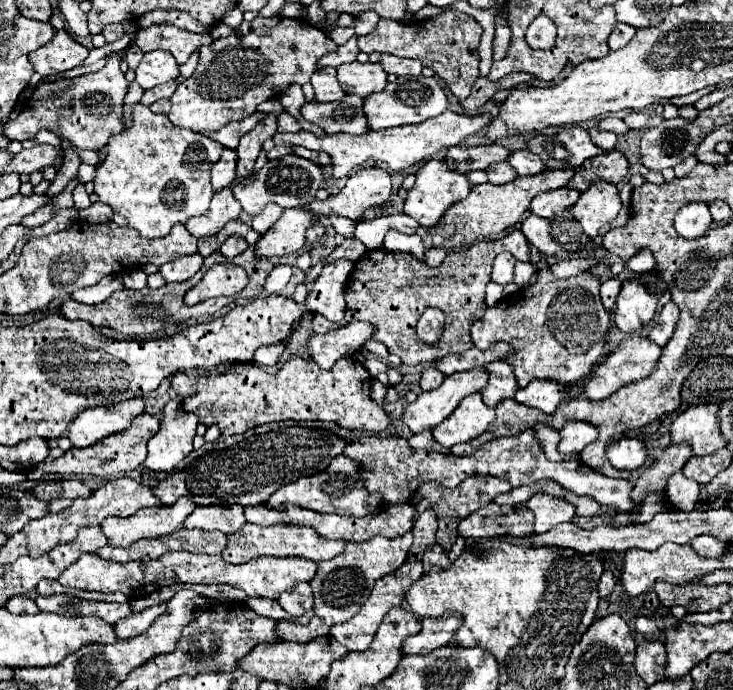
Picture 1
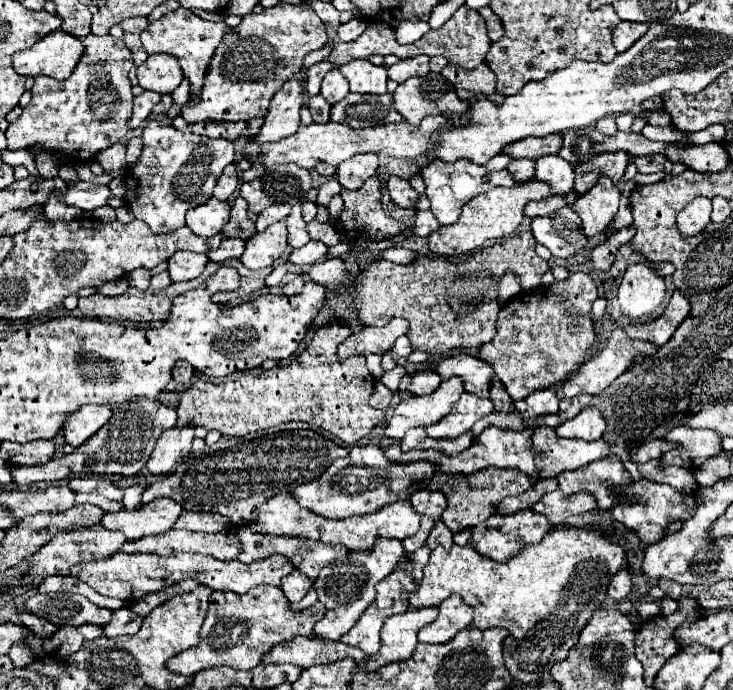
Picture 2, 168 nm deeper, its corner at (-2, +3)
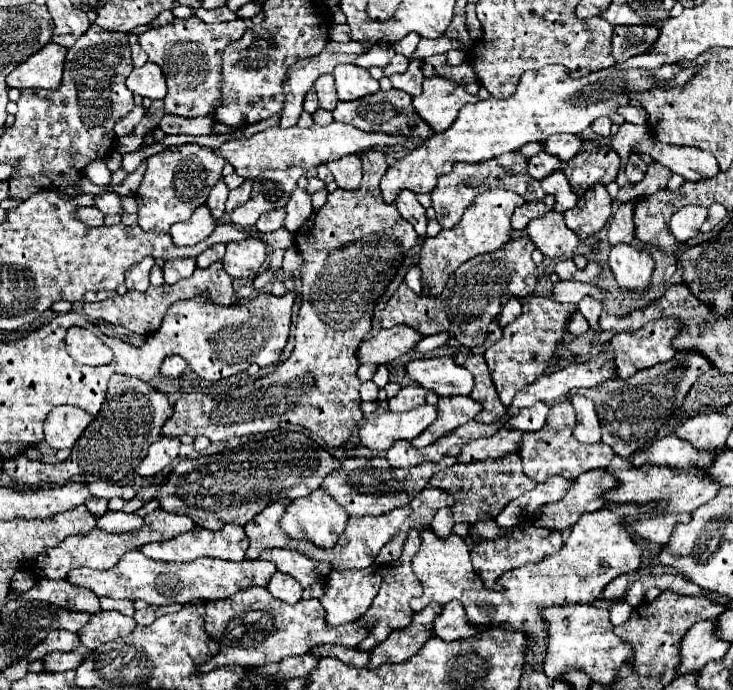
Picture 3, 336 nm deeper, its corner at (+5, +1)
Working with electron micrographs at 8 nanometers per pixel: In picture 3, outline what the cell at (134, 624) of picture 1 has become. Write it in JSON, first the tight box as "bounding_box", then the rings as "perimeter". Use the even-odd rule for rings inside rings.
{"bounding_box":[78,612,136,648],"perimeter":[[[98,612],[88,620],[88,624],[82,626],[78,636],[84,646],[98,648],[110,640],[128,636],[134,628],[136,628],[134,618],[128,618],[120,612]]]}

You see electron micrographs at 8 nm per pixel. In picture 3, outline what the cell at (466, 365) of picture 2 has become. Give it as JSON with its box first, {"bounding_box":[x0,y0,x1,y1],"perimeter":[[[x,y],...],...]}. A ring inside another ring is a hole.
{"bounding_box":[404,356,474,396],"perimeter":[[[450,356],[418,358],[404,364],[404,370],[416,384],[438,396],[468,396],[474,388],[472,374],[458,366]]]}

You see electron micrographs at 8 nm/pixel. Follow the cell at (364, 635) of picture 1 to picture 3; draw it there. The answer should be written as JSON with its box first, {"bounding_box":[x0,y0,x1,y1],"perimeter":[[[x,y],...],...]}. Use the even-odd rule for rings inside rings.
{"bounding_box":[358,528,422,650],"perimeter":[[[410,528],[408,530],[408,538],[404,542],[402,556],[396,562],[382,566],[382,586],[380,586],[380,592],[374,598],[370,610],[362,618],[362,622],[368,622],[371,628],[368,637],[358,644],[360,650],[372,650],[376,644],[384,641],[393,630],[406,628],[412,622],[414,610],[410,608],[410,600],[414,596],[422,594],[422,586],[420,586],[418,578],[416,578],[416,574],[412,570],[412,558],[414,558],[418,548],[420,548],[420,532],[416,528]]]}

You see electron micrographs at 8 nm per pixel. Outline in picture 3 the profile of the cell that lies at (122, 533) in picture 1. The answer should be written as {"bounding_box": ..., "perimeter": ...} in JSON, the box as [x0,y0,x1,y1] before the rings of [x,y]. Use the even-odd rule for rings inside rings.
{"bounding_box":[98,512,142,532],"perimeter":[[[110,512],[98,518],[98,528],[106,532],[130,532],[140,524],[142,524],[142,518],[126,512]]]}

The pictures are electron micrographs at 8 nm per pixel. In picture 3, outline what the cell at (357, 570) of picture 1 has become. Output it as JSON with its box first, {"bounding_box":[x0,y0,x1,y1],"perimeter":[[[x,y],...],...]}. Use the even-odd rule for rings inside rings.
{"bounding_box":[320,564,382,626],"perimeter":[[[376,564],[366,570],[330,572],[326,594],[320,598],[322,606],[326,608],[326,622],[330,626],[340,626],[362,618],[378,594],[380,582],[382,574],[380,566]]]}

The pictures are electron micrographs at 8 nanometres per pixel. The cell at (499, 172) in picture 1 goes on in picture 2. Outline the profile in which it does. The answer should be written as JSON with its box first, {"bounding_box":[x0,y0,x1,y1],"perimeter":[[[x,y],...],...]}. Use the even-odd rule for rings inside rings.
{"bounding_box":[507,160,535,182],"perimeter":[[[513,160],[507,170],[511,172],[511,176],[515,176],[515,180],[525,182],[533,178],[533,168],[535,168],[535,160]]]}

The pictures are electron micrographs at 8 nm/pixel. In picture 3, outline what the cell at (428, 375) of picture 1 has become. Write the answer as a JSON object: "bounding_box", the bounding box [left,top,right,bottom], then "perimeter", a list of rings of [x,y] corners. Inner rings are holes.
{"bounding_box":[388,384,438,412],"perimeter":[[[418,384],[404,386],[392,400],[388,400],[388,410],[392,412],[408,412],[420,404],[436,404],[438,396]]]}

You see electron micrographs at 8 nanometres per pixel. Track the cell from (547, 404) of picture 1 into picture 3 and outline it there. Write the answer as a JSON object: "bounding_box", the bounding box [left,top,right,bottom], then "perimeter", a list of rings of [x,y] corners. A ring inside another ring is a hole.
{"bounding_box":[506,402,550,432],"perimeter":[[[536,402],[530,408],[522,408],[518,416],[514,416],[506,422],[506,426],[512,430],[520,430],[520,432],[536,432],[544,426],[548,410],[550,408],[544,402]]]}

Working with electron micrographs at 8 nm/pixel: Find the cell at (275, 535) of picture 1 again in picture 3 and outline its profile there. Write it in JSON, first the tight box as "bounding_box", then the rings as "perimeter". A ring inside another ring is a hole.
{"bounding_box":[260,548,330,588],"perimeter":[[[282,548],[264,550],[260,558],[272,560],[280,572],[290,574],[292,578],[296,578],[302,588],[308,588],[314,582],[324,580],[322,576],[328,576],[328,572],[330,572],[328,562],[310,560],[310,558],[302,556],[300,552],[292,552],[292,550],[282,550]]]}

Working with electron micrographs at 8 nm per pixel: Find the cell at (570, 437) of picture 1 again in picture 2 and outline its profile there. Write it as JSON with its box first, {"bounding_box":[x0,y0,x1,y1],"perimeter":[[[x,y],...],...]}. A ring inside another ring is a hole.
{"bounding_box":[557,408,605,440],"perimeter":[[[585,408],[575,418],[557,426],[561,438],[581,438],[581,440],[599,440],[605,432],[605,420],[597,408]]]}

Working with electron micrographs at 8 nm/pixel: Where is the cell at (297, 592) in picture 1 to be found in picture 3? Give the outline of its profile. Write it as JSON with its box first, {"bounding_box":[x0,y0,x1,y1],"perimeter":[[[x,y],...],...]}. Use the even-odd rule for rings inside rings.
{"bounding_box":[266,572,302,604],"perimeter":[[[276,572],[276,574],[270,578],[266,590],[268,590],[274,598],[278,598],[278,600],[282,600],[282,602],[286,602],[286,604],[296,604],[296,602],[302,600],[302,586],[300,586],[292,576],[282,574],[282,572]]]}

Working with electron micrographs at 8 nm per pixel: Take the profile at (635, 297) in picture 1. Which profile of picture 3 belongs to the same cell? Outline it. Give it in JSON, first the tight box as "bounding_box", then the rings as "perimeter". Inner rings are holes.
{"bounding_box":[608,244,654,294],"perimeter":[[[616,244],[610,248],[608,264],[622,288],[638,294],[646,292],[654,270],[654,260],[650,252],[638,248],[636,244]]]}

